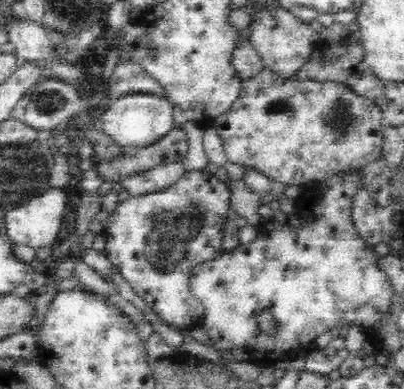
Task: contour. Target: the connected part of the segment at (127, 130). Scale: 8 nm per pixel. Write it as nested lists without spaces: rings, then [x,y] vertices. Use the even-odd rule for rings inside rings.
[[[127,92],[111,98],[107,108],[101,112],[97,121],[104,134],[111,136],[120,146],[144,146],[157,141],[173,128],[171,125],[171,103],[165,96],[147,92]]]

